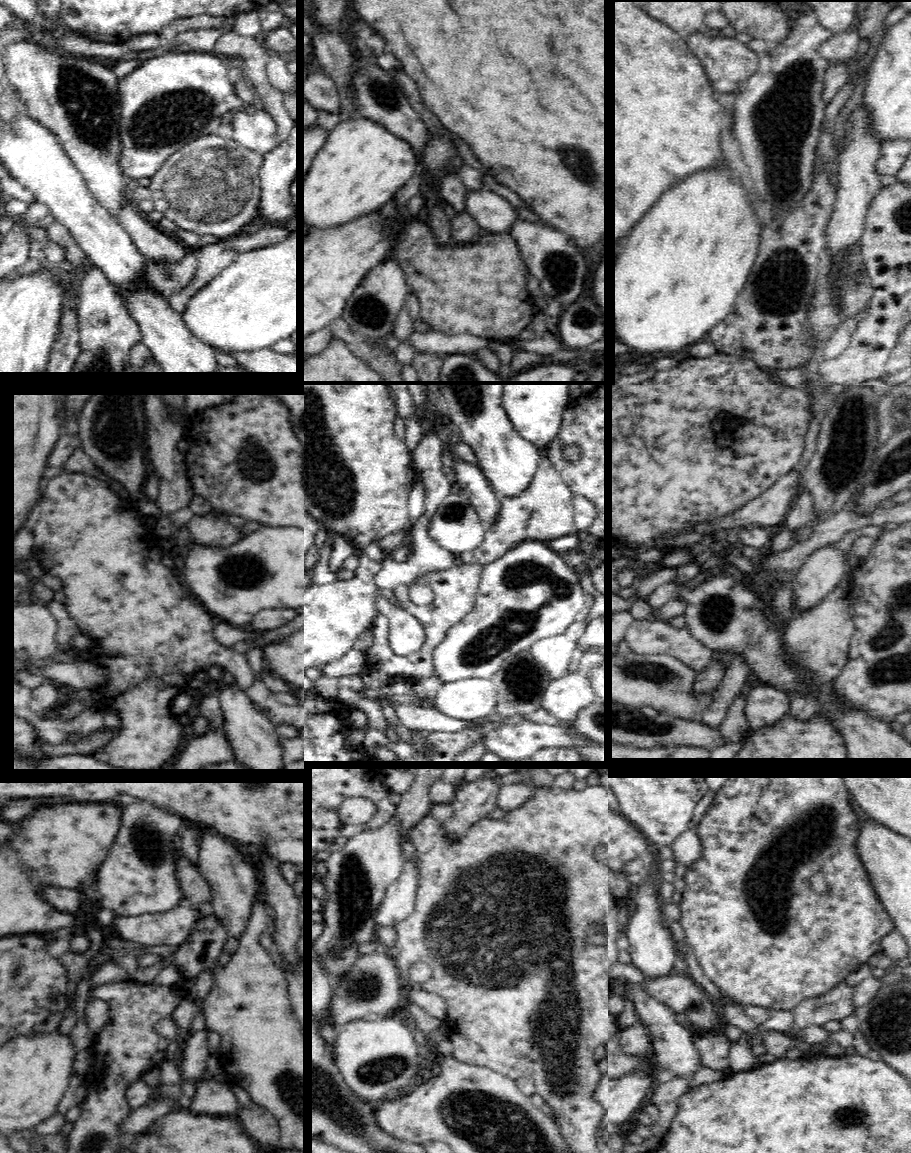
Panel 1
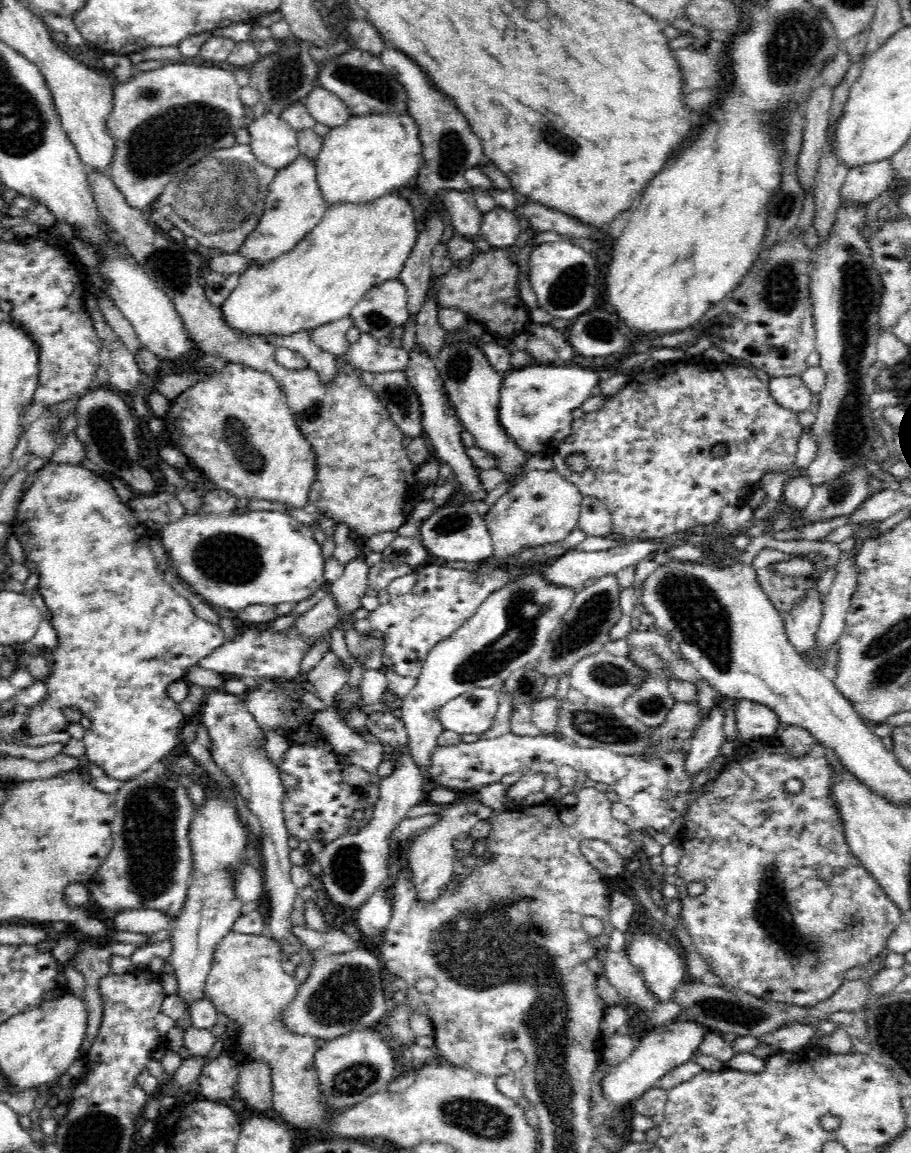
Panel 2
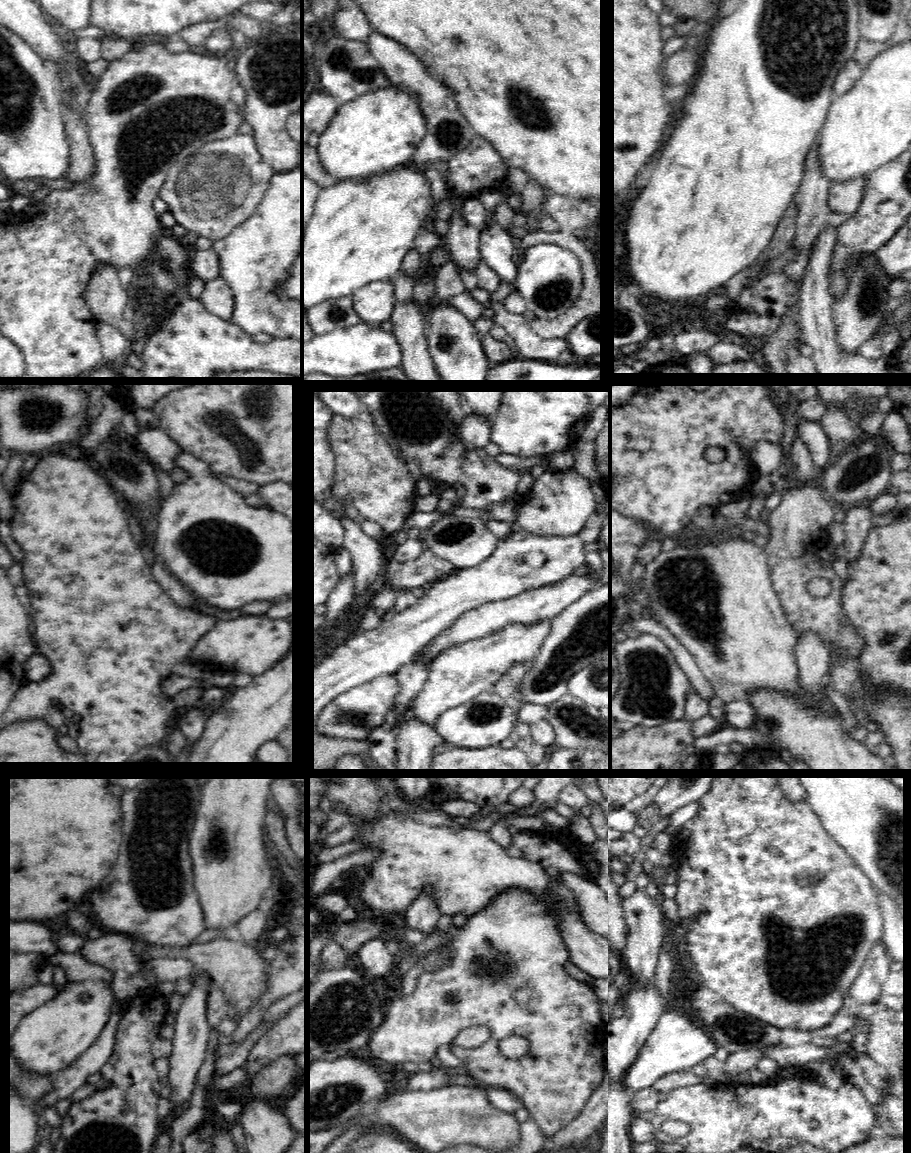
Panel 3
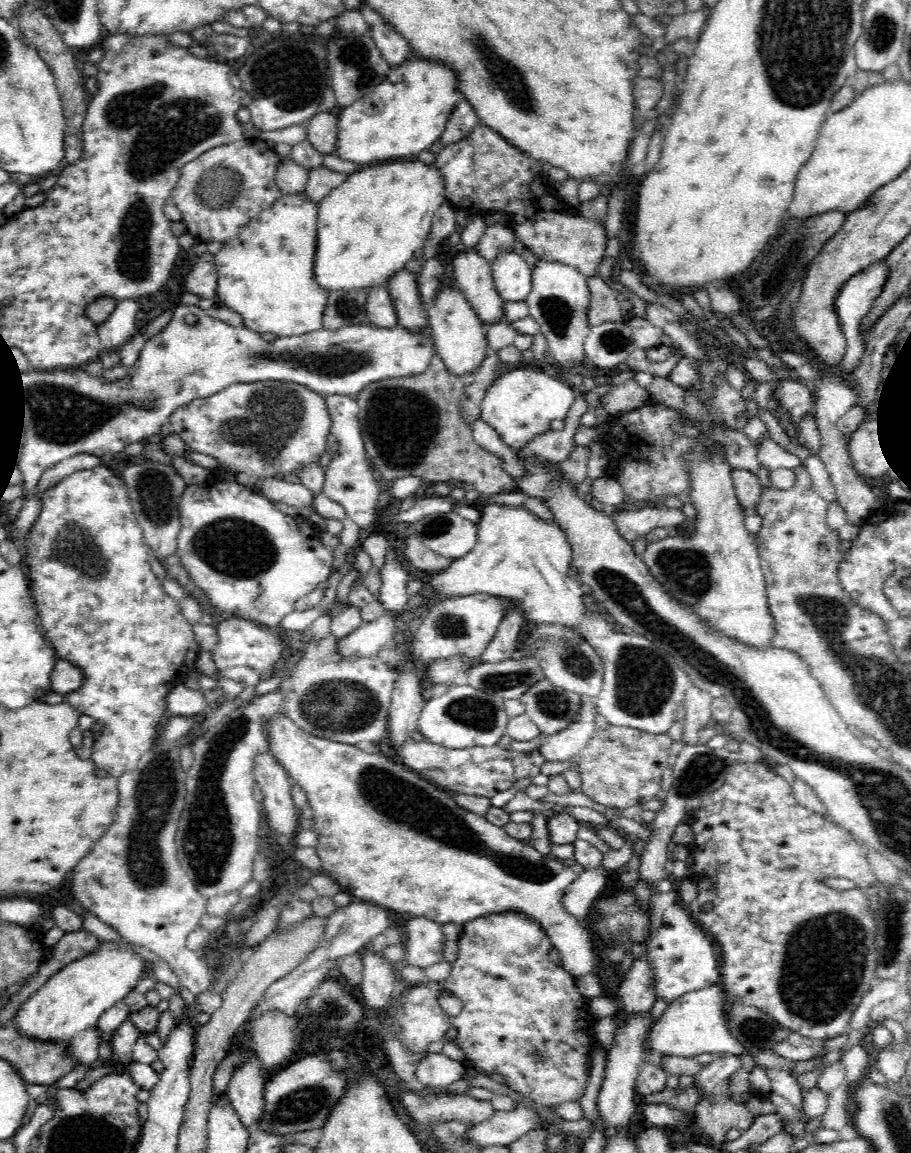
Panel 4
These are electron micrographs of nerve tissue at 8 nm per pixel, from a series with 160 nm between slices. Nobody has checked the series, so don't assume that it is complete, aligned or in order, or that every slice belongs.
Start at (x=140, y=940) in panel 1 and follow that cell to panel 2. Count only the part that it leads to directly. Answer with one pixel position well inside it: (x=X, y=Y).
(x=148, y=922)

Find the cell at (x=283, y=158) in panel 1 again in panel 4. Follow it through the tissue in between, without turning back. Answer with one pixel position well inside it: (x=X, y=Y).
(x=267, y=274)

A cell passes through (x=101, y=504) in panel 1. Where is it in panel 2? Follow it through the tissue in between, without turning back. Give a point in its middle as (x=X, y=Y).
(x=124, y=634)

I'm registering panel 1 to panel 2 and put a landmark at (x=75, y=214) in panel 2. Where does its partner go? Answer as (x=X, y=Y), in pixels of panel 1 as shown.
(x=67, y=201)

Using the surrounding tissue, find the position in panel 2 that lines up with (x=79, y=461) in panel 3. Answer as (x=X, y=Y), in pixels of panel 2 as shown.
(x=91, y=468)

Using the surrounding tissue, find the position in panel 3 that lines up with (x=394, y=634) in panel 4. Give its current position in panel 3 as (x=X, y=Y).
(x=404, y=641)

